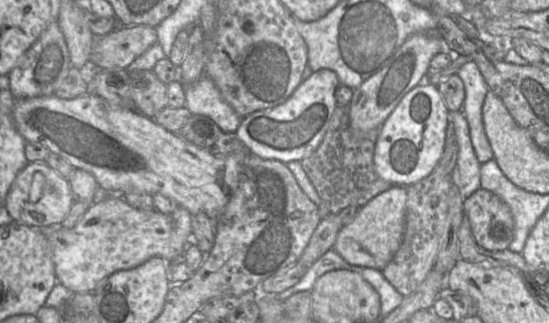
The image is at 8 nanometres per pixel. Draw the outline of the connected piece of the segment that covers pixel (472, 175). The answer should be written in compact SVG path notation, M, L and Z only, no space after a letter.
M462 113L453 117L458 155L456 167L451 174L452 183L459 188L462 198L465 200L475 191L481 188L480 166L470 139L469 126Z

